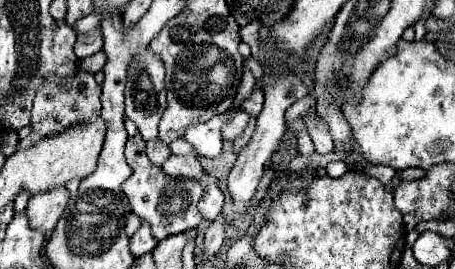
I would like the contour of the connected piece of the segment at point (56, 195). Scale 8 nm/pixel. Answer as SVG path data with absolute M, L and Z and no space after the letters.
M65 187L55 189L51 193L39 193L39 195L31 197L25 207L25 215L31 223L31 227L49 237L53 233L59 217L63 215L67 201L69 201L69 191Z

